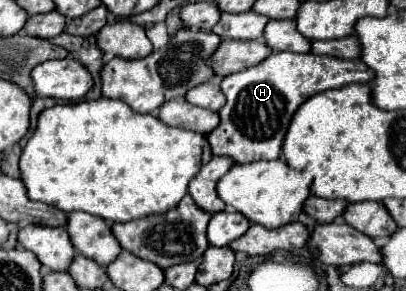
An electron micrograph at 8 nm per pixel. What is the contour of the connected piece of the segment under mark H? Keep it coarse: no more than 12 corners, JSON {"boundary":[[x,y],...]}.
{"boundary":[[270,53],[222,79],[214,155],[278,159],[296,109],[364,63]]}

